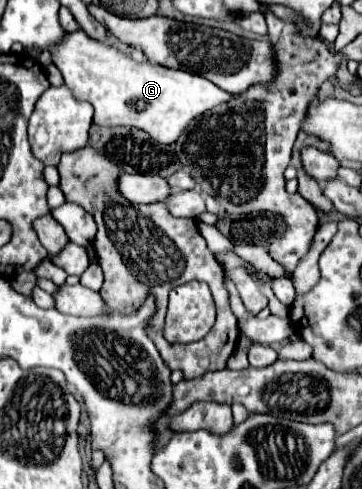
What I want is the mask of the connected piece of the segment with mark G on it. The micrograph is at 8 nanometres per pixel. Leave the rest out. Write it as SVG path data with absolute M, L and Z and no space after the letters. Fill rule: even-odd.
M83 30L65 34L51 54L53 64L61 70L73 96L95 108L95 124L139 128L155 142L163 144L173 144L195 116L233 98L233 94L223 92L207 78L193 72L165 68L149 60L135 62L117 48L101 40L91 40Z

